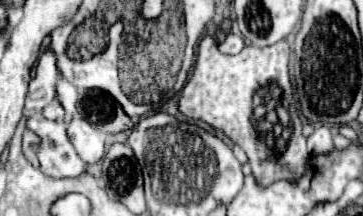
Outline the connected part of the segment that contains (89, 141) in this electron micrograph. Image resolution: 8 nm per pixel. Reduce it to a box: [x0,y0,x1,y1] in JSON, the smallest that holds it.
[68,122,104,164]

